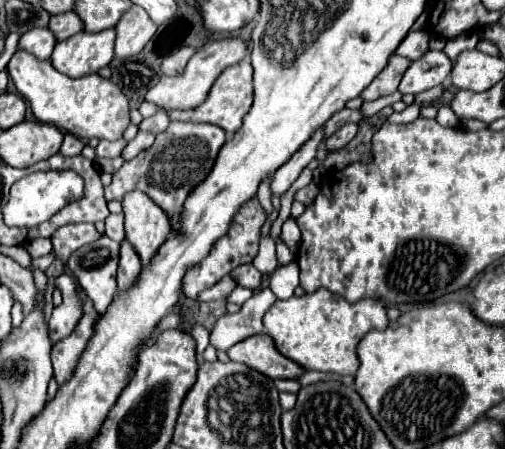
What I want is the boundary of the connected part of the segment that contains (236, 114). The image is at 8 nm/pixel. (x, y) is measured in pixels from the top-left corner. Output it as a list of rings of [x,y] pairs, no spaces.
[[[242,60],[242,64],[230,66],[218,76],[214,88],[208,92],[208,98],[194,110],[170,110],[170,120],[182,122],[208,122],[224,128],[228,134],[234,134],[242,126],[244,114],[252,106],[252,64],[250,60]]]

